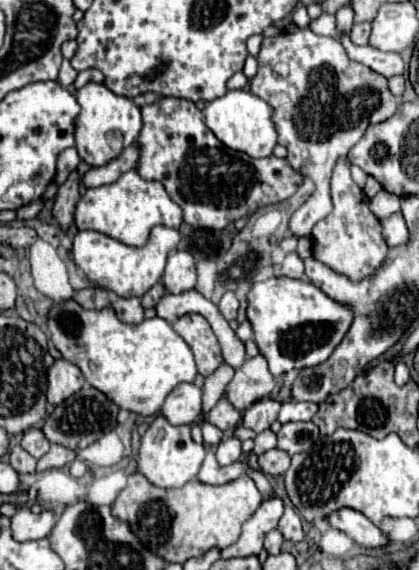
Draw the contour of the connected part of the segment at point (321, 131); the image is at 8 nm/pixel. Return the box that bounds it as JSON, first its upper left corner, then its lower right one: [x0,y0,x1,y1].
[250,23,398,237]

